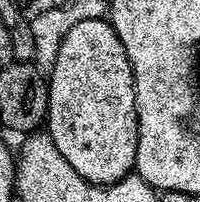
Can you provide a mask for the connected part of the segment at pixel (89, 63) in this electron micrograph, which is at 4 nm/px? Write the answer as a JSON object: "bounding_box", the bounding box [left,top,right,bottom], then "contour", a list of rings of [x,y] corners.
{"bounding_box":[44,19,138,184],"contour":[[[109,19],[76,22],[76,26],[64,34],[64,42],[60,42],[60,54],[56,54],[56,66],[48,74],[48,87],[50,105],[44,124],[52,142],[56,142],[56,150],[68,158],[68,166],[72,166],[72,170],[76,170],[76,174],[83,176],[90,184],[114,184],[131,175],[138,141],[134,75],[124,42],[120,42]]]}

